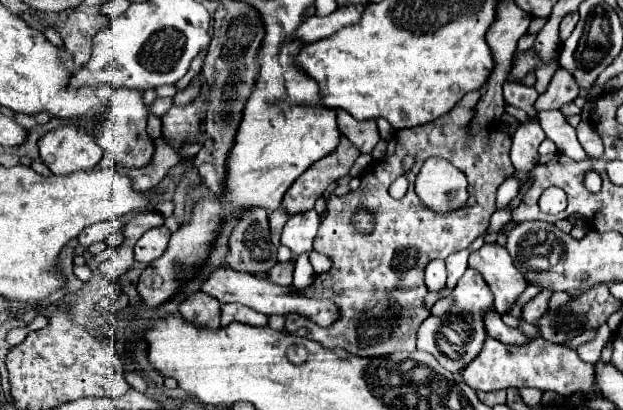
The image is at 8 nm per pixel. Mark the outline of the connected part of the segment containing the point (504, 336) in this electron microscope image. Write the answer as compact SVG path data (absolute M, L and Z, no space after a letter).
M487 312L485 314L485 328L487 328L487 334L503 344L515 344L515 346L525 346L529 344L533 338L525 336L519 328L511 328L507 326L501 316L497 316L497 312Z

